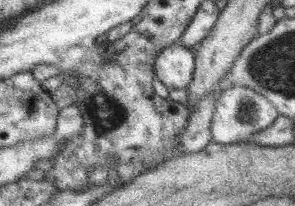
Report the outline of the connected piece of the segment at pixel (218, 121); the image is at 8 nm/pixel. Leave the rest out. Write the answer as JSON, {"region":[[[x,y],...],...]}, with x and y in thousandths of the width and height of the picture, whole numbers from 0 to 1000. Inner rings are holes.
{"region":[[[783,417],[725,500],[722,558],[712,587],[712,650],[722,689],[739,699],[800,699],[841,689],[844,660],[912,617],[946,558],[942,539],[871,442],[831,417]]]}

